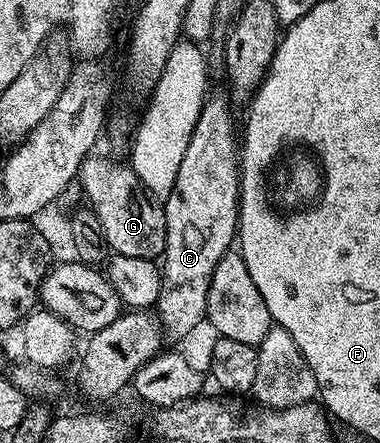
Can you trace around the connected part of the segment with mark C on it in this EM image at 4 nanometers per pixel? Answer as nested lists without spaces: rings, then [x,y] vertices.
[[[214,94],[204,101],[177,180],[163,202],[166,248],[161,260],[163,288],[155,310],[168,337],[183,338],[204,323],[212,274],[238,235],[241,162],[237,126],[235,130],[230,97]]]

